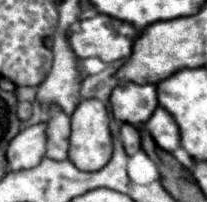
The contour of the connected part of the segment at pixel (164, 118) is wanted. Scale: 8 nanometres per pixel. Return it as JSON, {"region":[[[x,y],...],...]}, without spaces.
{"region":[[[156,108],[152,118],[146,122],[146,130],[150,132],[150,136],[154,138],[154,142],[166,150],[166,152],[174,152],[180,146],[180,132],[178,132],[178,124],[172,120],[172,116],[164,110],[164,108]]]}

